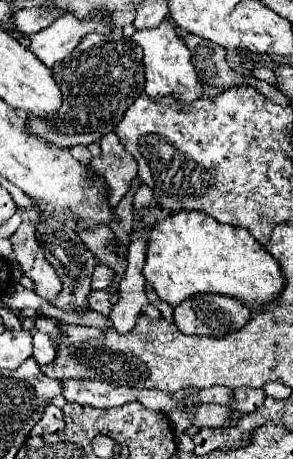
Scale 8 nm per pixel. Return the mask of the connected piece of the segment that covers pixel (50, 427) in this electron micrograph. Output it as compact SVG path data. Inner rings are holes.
M48 404L44 408L44 420L40 420L34 428L32 428L32 436L44 436L44 434L54 434L60 432L64 428L64 420L62 420L62 410Z

